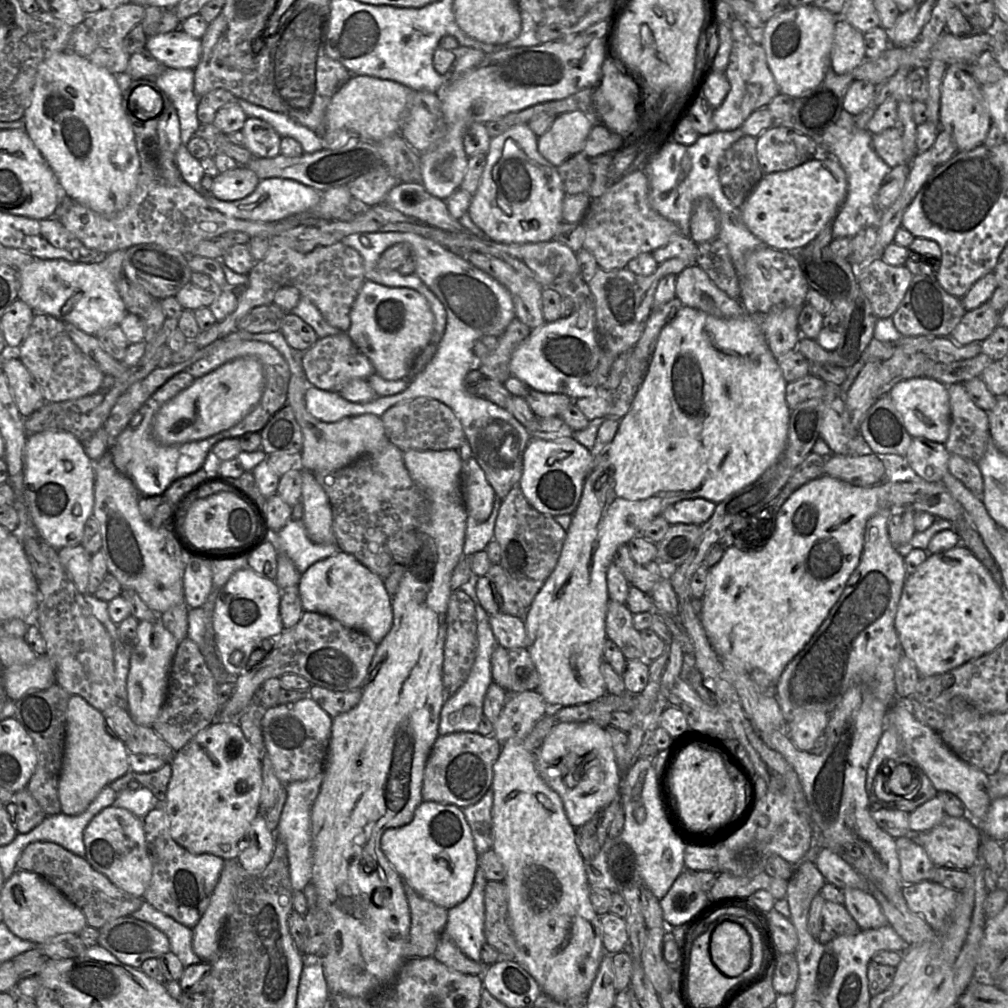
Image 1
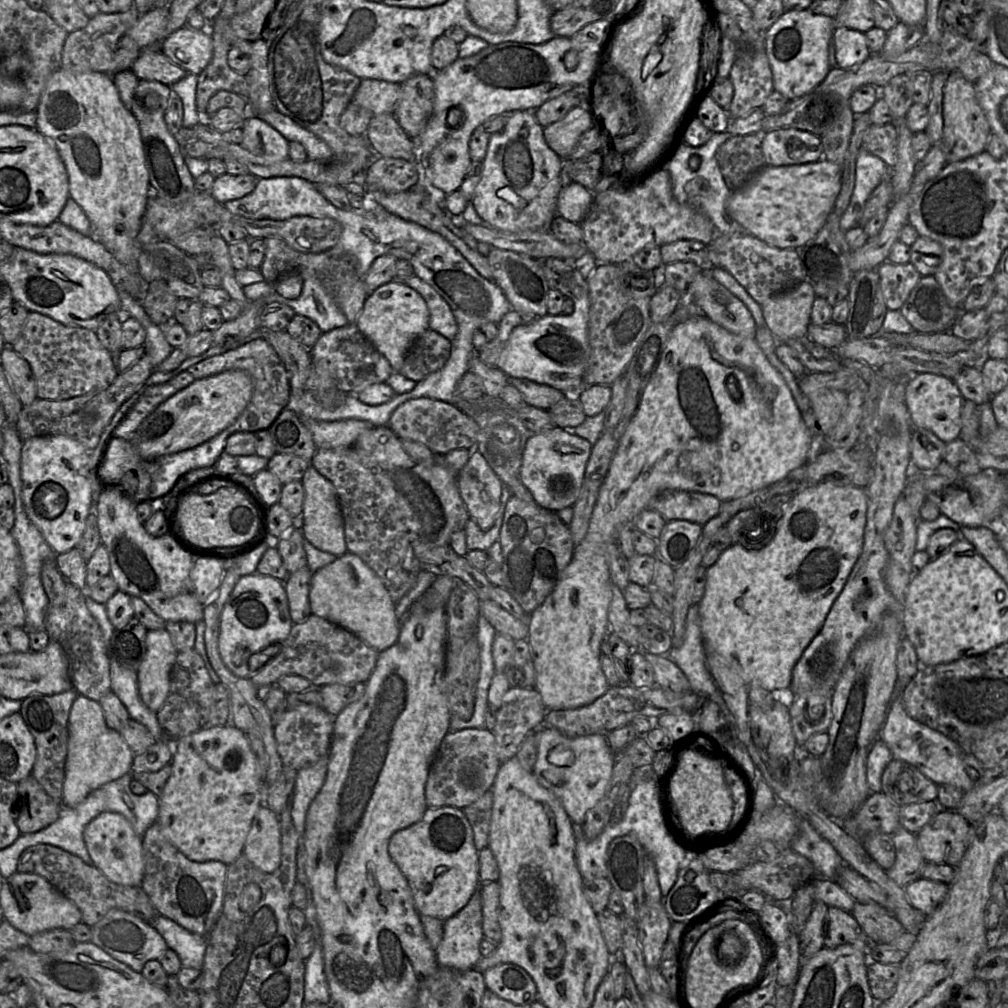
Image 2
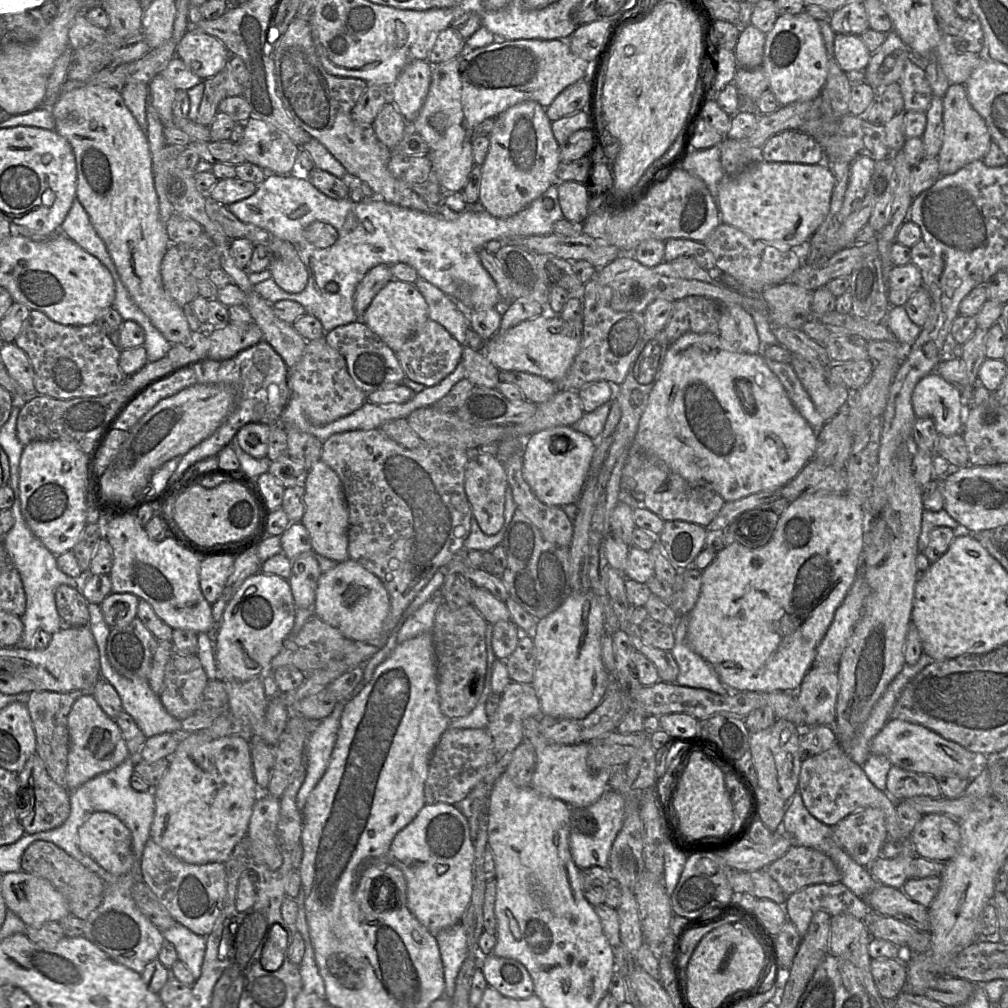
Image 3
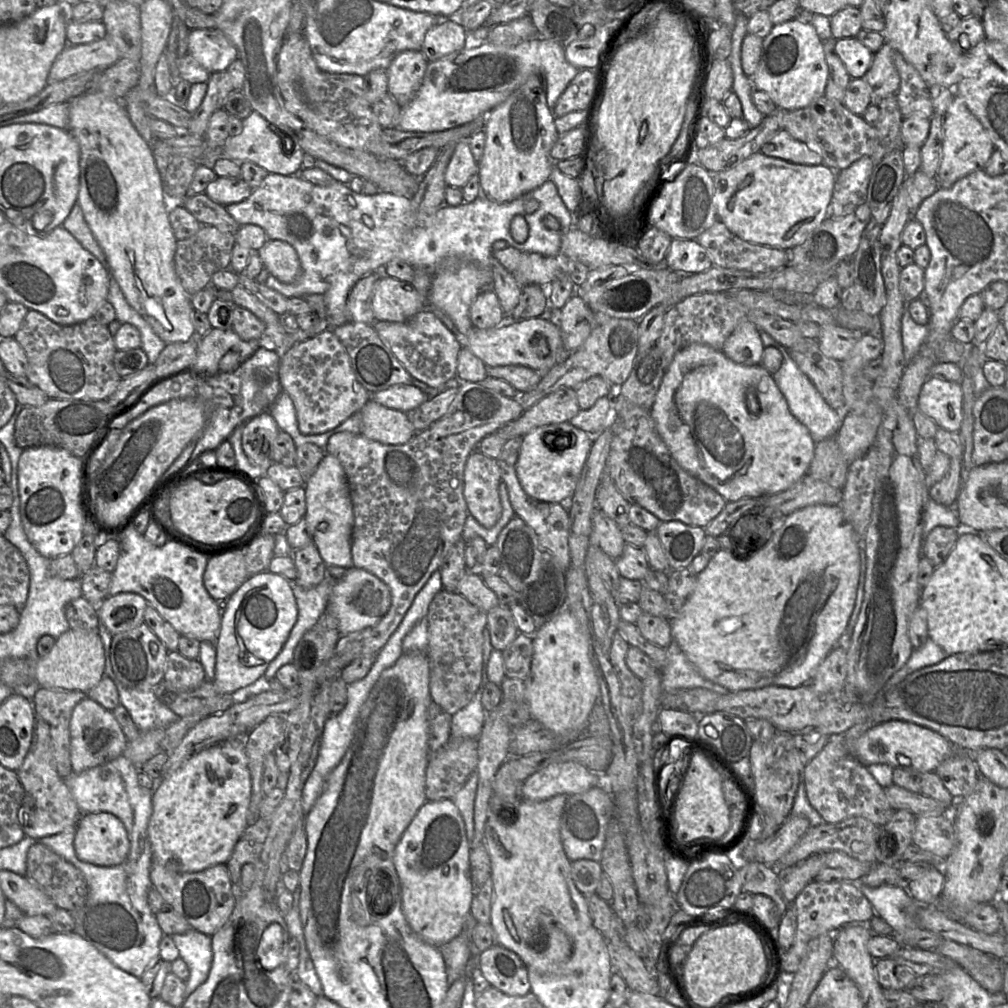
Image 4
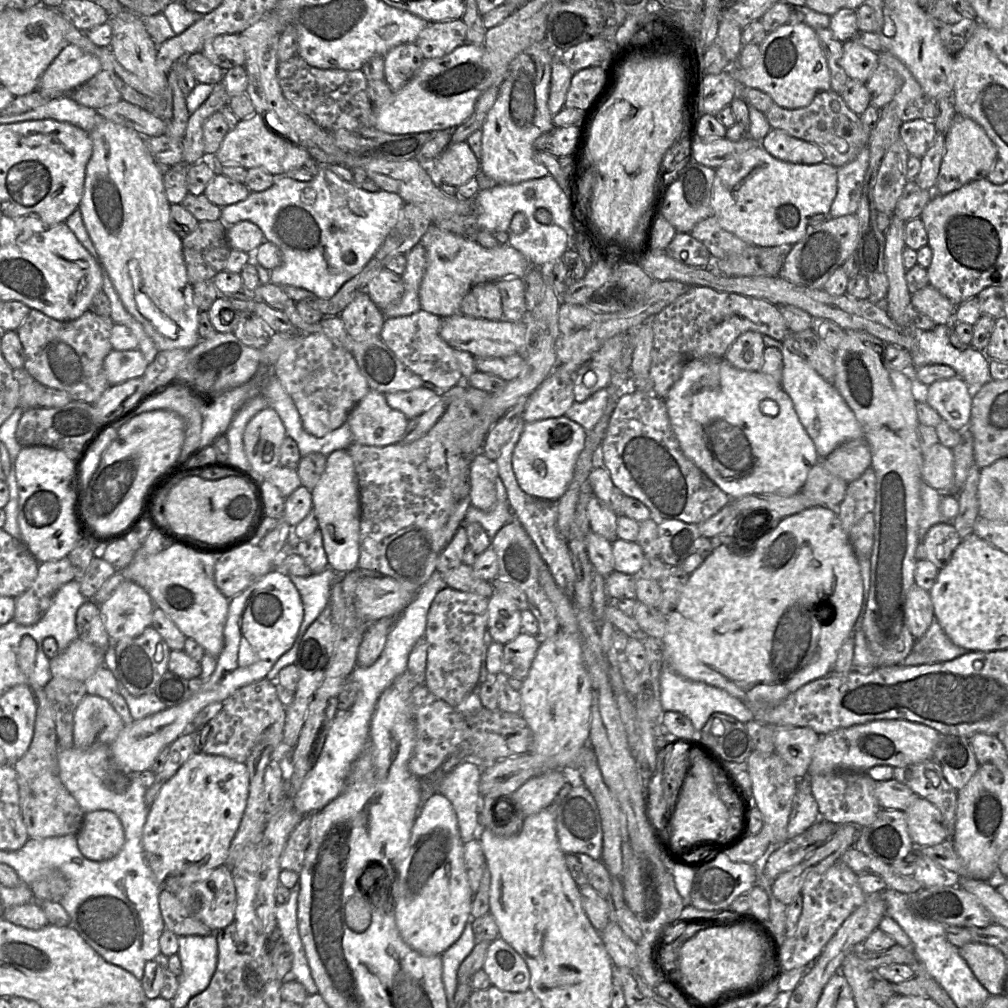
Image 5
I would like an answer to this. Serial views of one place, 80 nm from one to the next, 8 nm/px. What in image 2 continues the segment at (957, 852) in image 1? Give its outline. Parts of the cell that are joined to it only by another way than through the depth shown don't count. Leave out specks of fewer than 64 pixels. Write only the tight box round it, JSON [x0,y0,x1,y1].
[915,810,971,867]

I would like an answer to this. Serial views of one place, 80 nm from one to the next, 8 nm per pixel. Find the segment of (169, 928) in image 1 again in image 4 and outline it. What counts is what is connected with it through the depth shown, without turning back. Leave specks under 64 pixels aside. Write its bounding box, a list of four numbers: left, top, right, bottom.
[171,930,213,997]

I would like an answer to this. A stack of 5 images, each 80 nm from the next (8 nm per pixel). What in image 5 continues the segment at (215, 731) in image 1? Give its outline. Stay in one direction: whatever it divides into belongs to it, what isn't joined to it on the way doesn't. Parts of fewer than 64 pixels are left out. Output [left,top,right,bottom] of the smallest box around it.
[142,752,249,894]

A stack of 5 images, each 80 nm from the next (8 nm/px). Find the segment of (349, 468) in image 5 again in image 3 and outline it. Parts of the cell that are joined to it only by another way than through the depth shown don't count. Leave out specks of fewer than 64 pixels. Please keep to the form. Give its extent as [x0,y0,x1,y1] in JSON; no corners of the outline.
[301,460,349,563]

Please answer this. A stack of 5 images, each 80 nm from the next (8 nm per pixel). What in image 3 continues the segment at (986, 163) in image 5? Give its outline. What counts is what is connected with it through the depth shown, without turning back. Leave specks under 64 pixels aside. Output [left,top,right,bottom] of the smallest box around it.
[939,84,992,175]

